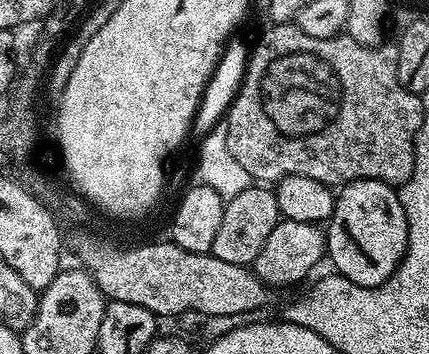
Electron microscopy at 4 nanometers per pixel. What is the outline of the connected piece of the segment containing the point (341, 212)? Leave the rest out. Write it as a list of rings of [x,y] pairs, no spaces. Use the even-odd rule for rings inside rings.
[[[361,179],[351,181],[338,190],[333,215],[325,225],[327,238],[326,256],[331,257],[334,272],[345,279],[357,283],[357,287],[372,289],[385,283],[395,274],[401,259],[407,250],[407,216],[398,192],[384,181],[377,179]]]

